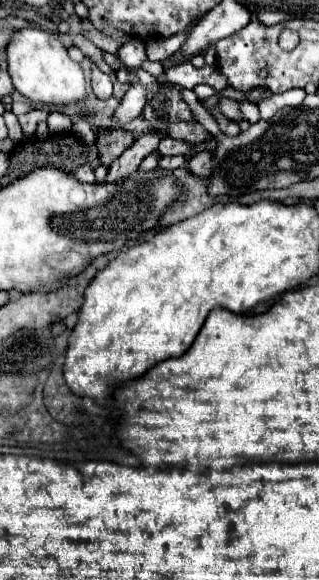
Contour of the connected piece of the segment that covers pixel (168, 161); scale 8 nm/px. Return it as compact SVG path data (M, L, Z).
M163 156L163 160L159 160L159 166L157 168L173 172L173 170L181 168L183 164L185 164L185 158L183 156Z

